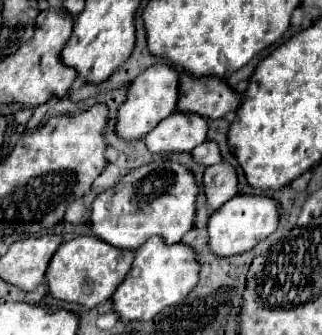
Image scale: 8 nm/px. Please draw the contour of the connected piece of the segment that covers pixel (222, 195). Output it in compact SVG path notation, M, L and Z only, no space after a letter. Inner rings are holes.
M230 163L210 165L204 173L206 203L212 211L220 209L228 199L238 195L238 173Z

